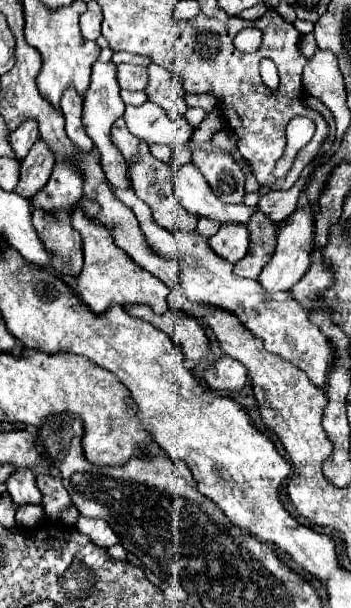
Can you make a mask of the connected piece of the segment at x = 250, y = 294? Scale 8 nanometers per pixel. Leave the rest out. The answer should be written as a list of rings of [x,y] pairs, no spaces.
[[[113,189],[113,193],[119,197],[119,201],[123,201],[127,207],[133,209],[133,213],[145,233],[145,239],[149,241],[149,247],[155,253],[159,253],[161,257],[175,259],[181,263],[181,283],[183,283],[185,295],[191,301],[209,303],[209,305],[217,305],[217,307],[231,311],[233,315],[239,317],[239,321],[255,337],[259,337],[263,341],[263,345],[269,353],[275,353],[281,359],[287,359],[295,367],[305,371],[313,385],[317,385],[317,387],[325,385],[325,377],[333,363],[333,347],[329,345],[327,337],[319,331],[319,327],[309,321],[309,313],[307,313],[307,311],[313,311],[317,295],[321,291],[325,291],[325,287],[333,285],[333,281],[335,281],[333,271],[329,269],[329,265],[323,263],[323,259],[311,263],[309,271],[291,289],[291,293],[285,291],[285,293],[275,293],[275,295],[267,297],[267,293],[263,291],[263,287],[257,281],[237,277],[233,273],[233,265],[229,265],[227,261],[221,261],[221,257],[217,257],[213,253],[213,249],[207,243],[207,237],[199,237],[195,231],[193,233],[165,231],[153,223],[153,215],[151,215],[149,207],[137,199],[133,189]]]

